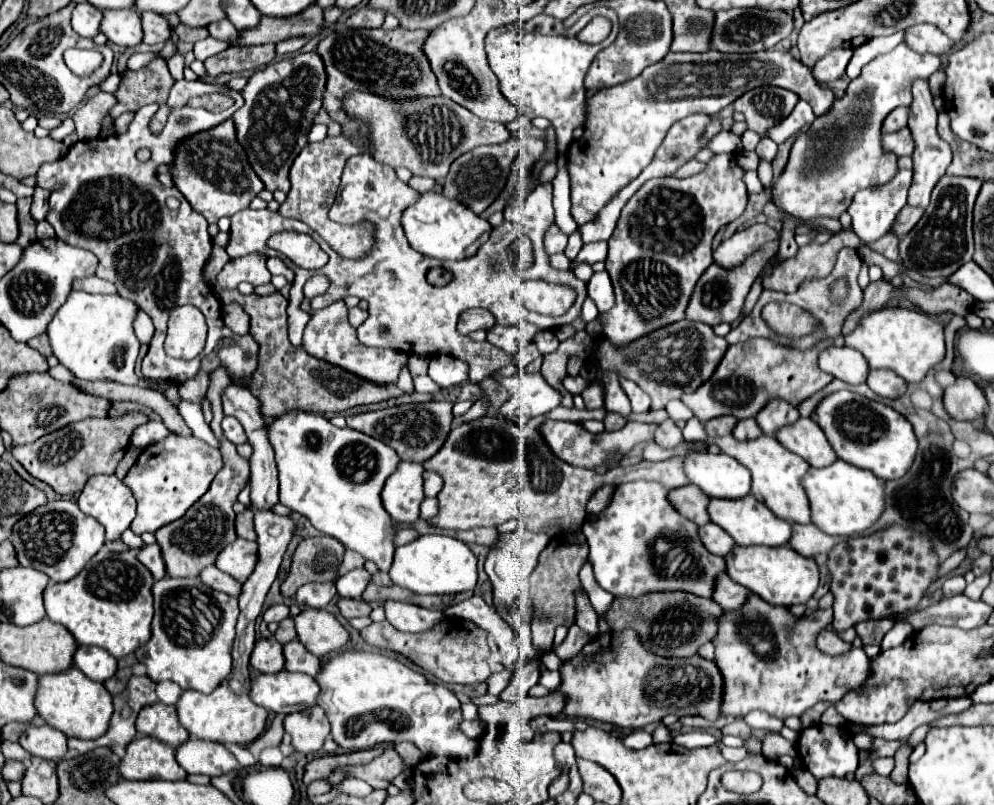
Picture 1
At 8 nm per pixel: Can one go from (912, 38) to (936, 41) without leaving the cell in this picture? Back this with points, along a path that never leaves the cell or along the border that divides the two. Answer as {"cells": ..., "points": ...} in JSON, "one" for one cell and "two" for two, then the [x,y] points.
{"cells":"one","points":[[913,39]]}

